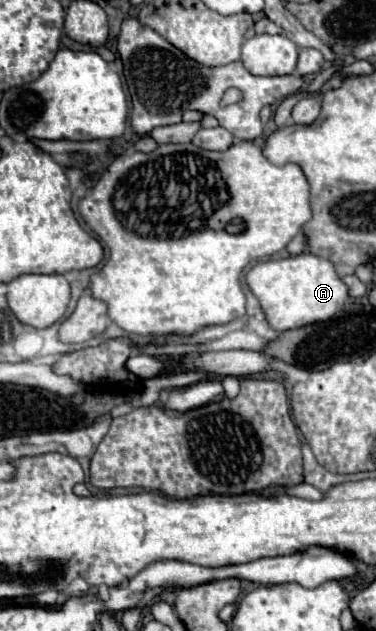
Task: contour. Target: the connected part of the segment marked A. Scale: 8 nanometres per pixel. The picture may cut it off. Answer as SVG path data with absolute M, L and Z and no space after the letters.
M301 253L287 259L261 261L249 269L247 285L259 299L269 325L277 331L287 331L309 323L327 321L329 317L335 317L337 311L349 299L349 287L337 275L335 265L329 259L317 257L313 253Z

